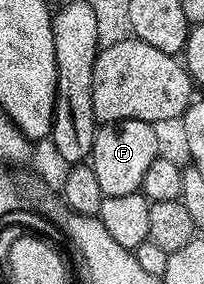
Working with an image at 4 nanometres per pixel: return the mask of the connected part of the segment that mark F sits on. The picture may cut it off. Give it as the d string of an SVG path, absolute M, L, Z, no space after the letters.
M117 121L103 123L95 130L89 164L104 197L129 195L142 190L145 171L160 156L156 126L150 121Z

